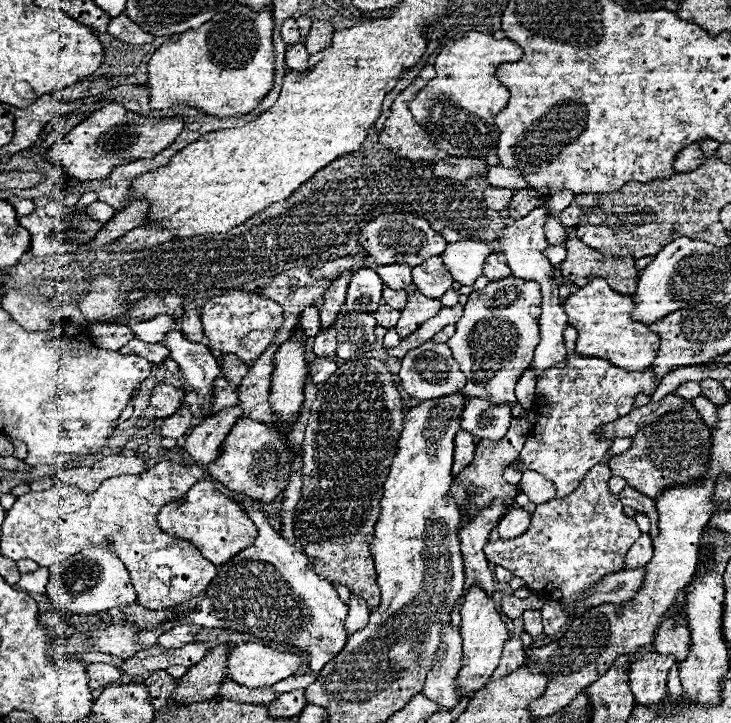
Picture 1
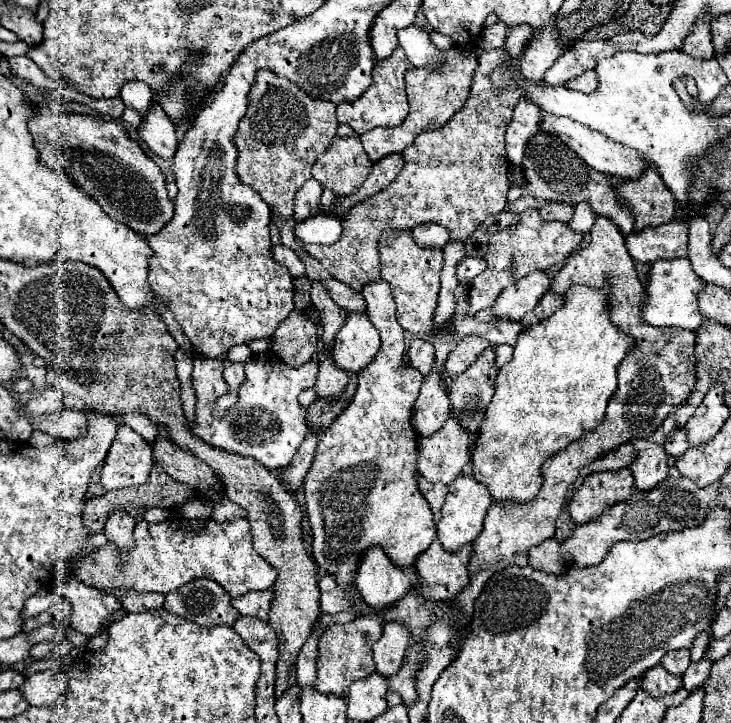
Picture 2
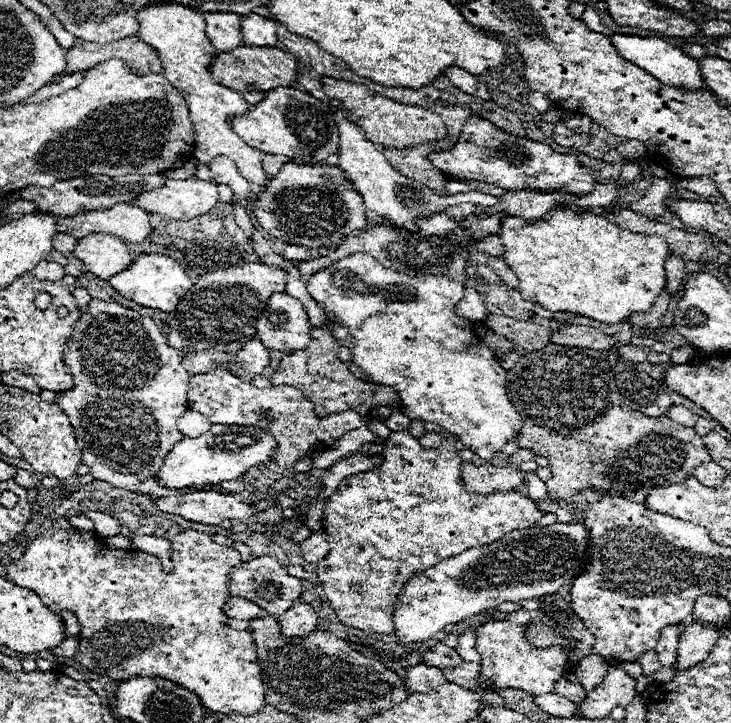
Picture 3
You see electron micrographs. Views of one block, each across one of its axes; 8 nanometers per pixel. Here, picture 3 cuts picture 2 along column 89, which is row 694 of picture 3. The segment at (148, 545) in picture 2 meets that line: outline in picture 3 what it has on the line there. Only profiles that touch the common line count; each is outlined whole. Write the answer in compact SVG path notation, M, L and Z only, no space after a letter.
M566 674L564 680L558 680L554 692L560 694L560 696L564 696L566 700L570 700L574 704L578 704L578 702L582 702L586 698L584 688L578 684L578 680L574 678L574 674Z

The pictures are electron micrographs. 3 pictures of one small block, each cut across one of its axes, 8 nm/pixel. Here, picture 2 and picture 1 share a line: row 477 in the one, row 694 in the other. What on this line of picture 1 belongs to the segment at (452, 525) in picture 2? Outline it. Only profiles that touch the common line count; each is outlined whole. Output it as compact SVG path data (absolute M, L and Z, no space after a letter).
M472 586L472 590L468 590L464 594L464 602L460 606L460 634L464 640L464 660L462 660L462 668L460 668L460 676L458 676L458 694L460 696L472 696L474 692L478 692L480 688L486 686L490 672L494 672L500 654L502 654L502 646L508 640L508 628L500 616L500 612L496 612L494 600L480 588L480 586Z

